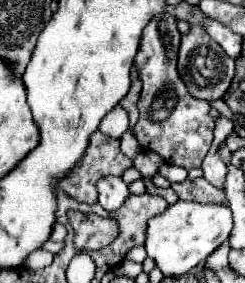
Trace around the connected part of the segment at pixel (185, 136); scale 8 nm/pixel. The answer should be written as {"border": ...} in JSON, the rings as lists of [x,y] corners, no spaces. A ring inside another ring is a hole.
{"border":[[[159,16],[145,26],[141,36],[141,46],[135,56],[135,66],[139,78],[143,80],[143,90],[139,98],[139,122],[131,128],[143,150],[157,152],[165,162],[181,166],[185,170],[201,168],[205,154],[213,142],[215,122],[209,116],[207,100],[197,100],[189,96],[185,84],[177,76],[177,48],[179,48],[179,30],[173,16]]]}

